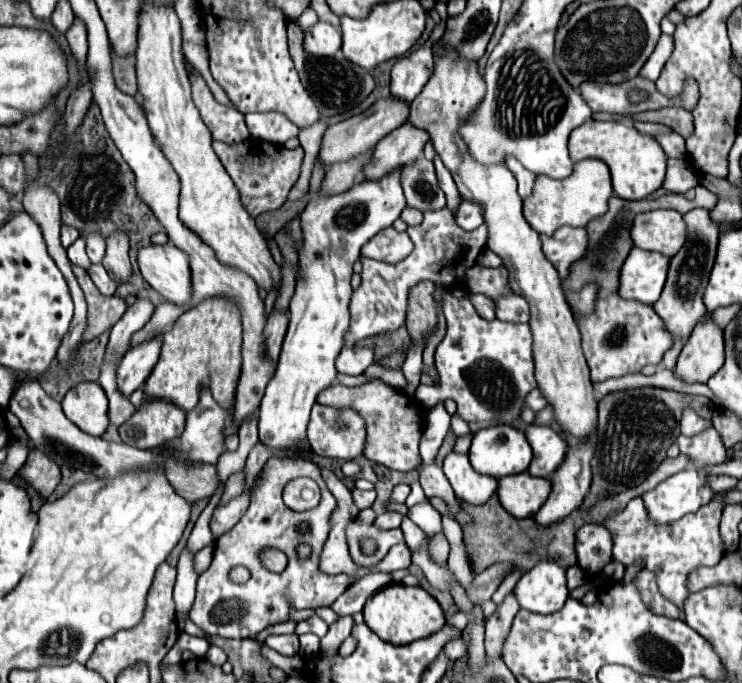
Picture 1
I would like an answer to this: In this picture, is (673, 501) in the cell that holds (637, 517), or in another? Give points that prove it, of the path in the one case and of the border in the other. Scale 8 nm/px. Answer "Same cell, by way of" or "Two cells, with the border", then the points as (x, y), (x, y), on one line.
Two cells, with the border (641, 497), (648, 514), (648, 519), (657, 526), (666, 527), (677, 520), (682, 520), (683, 516), (698, 512), (703, 506), (710, 504), (715, 496)

